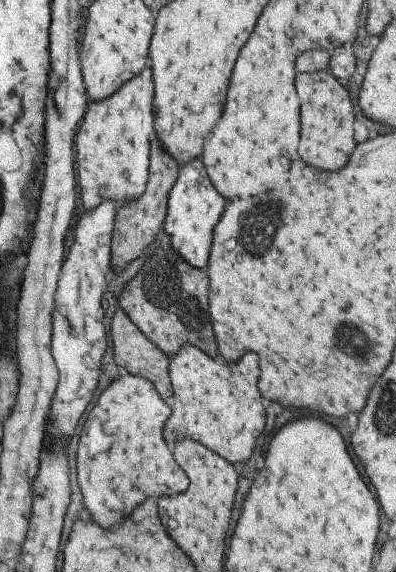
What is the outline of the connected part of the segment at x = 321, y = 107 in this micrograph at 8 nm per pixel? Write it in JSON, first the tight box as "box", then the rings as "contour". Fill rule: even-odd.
{"box":[295,71,355,171],"contour":[[[325,71],[299,73],[295,77],[295,91],[301,103],[301,131],[297,147],[299,157],[303,163],[321,171],[341,169],[355,147],[351,127],[354,120],[353,108],[347,91]]]}

